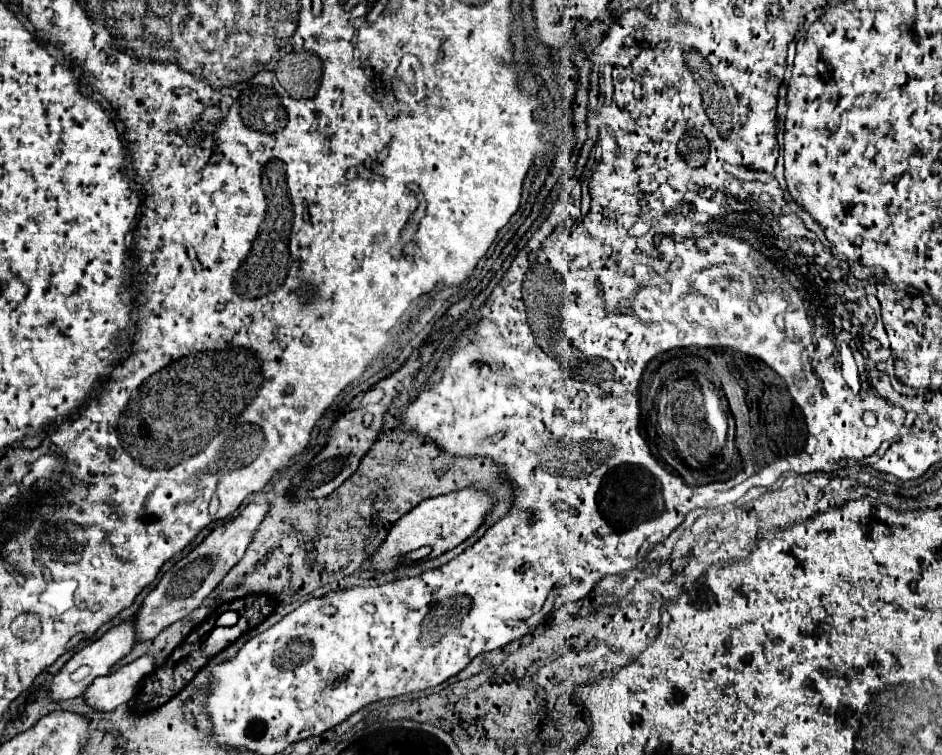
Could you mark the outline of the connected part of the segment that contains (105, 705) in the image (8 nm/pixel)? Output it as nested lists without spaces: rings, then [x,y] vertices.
[[[142,656],[126,666],[120,666],[116,672],[96,678],[86,690],[84,700],[90,708],[98,712],[110,712],[118,708],[120,704],[132,702],[136,696],[136,686],[140,684],[140,678],[148,676],[154,670],[154,658]]]

